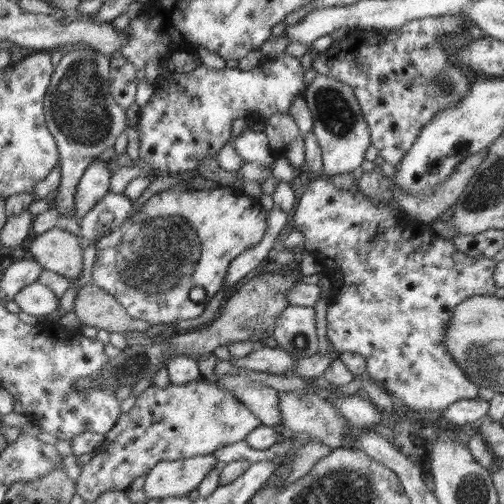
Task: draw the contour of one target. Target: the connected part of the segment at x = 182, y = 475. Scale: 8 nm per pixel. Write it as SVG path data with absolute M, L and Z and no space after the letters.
M213 454L196 455L180 460L160 461L146 475L143 492L148 499L188 496L213 468L222 466Z

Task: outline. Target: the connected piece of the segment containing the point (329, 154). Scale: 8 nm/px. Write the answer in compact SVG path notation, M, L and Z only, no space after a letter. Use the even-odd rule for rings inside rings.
M318 75L302 96L313 116L312 131L322 152L324 174L331 177L352 173L364 162L366 151L372 144L369 128L354 91L334 77Z

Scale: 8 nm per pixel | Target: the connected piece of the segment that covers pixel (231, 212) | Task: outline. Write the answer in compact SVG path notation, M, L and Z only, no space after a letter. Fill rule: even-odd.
M220 185L210 189L196 188L195 191L186 189L185 192L159 191L117 229L96 241L92 283L114 296L132 318L152 325L190 320L200 316L210 299L224 288L230 261L242 251L251 251L262 240L266 229L266 211L257 199L245 192ZM194 287L204 289L205 300L194 302L189 299L190 290Z

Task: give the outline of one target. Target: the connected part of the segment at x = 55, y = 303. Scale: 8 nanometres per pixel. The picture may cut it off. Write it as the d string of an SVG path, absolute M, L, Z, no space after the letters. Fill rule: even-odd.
M38 282L22 288L13 300L22 312L27 312L37 320L43 320L50 312L60 309L59 298Z

